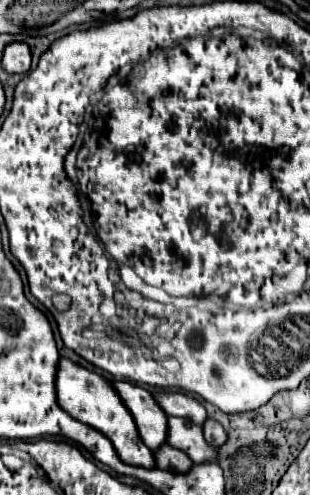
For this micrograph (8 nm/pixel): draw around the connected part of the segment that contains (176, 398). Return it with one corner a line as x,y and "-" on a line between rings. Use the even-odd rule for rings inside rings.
164,391
164,393
158,393
154,395
158,405
168,413
168,415
174,415
174,417
184,417
196,425
202,425
206,421
206,409
204,405
190,397
190,395
184,395
184,393
172,393
172,391

